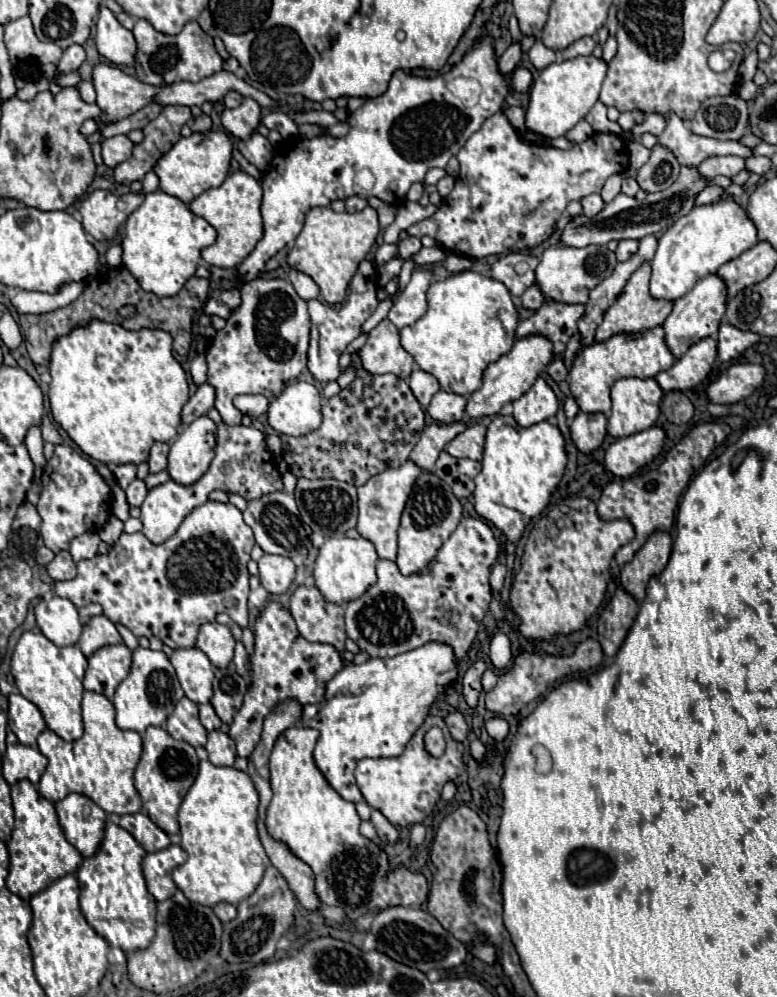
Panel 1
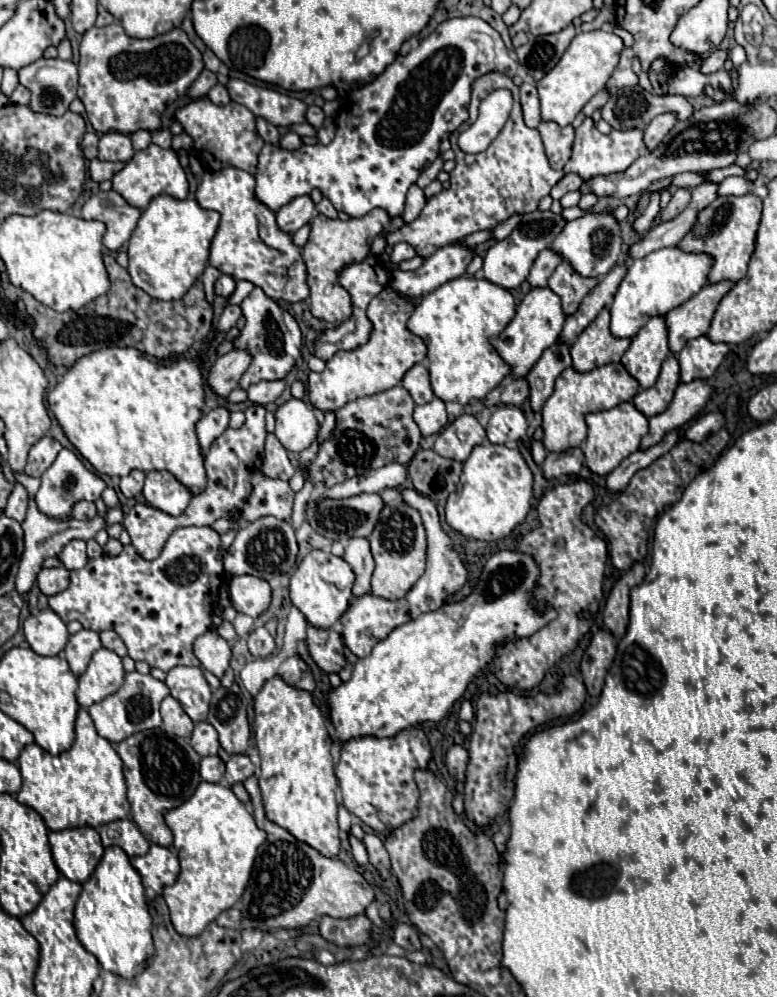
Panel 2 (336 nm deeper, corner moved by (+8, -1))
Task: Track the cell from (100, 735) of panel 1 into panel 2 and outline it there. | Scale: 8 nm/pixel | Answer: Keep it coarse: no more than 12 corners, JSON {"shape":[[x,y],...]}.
{"shape":[[78,711],[74,745],[22,749],[16,799],[52,831],[130,813],[122,759]]}

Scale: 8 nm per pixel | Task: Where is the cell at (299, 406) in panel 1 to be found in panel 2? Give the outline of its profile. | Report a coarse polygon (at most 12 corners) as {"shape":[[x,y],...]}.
{"shape":[[288,399],[276,409],[278,441],[304,451],[318,433],[312,407]]}

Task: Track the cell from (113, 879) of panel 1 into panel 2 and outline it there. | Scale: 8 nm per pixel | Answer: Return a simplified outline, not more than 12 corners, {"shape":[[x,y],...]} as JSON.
{"shape":[[108,847],[74,911],[80,943],[120,977],[154,953],[138,871]]}

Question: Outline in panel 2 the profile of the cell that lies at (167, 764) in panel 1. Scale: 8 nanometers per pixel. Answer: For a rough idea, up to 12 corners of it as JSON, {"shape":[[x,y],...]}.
{"shape":[[160,729],[118,743],[130,817],[170,847],[164,815],[200,783],[200,757]]}

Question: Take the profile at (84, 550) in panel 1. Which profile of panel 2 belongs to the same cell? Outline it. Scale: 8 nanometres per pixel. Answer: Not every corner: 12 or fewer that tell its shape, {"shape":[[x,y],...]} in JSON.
{"shape":[[70,541],[60,561],[66,569],[82,569],[88,561],[86,543]]}

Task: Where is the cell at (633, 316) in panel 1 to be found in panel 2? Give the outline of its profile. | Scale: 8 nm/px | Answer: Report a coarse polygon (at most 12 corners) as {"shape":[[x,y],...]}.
{"shape":[[604,307],[572,345],[572,367],[618,363],[628,337],[610,333]]}

